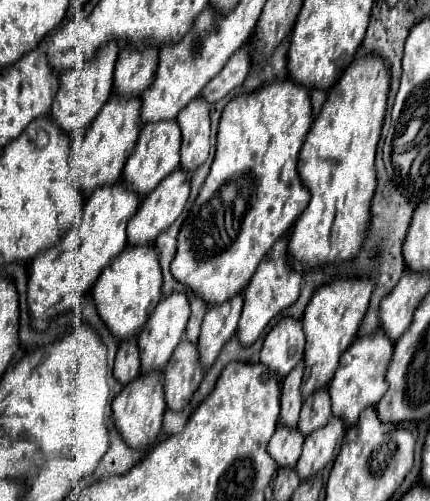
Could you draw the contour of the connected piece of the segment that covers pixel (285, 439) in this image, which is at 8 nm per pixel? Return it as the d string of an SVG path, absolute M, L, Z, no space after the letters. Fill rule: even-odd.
M279 424L273 438L269 440L267 450L279 468L295 468L295 464L301 456L303 440L305 438L297 430L285 428Z

